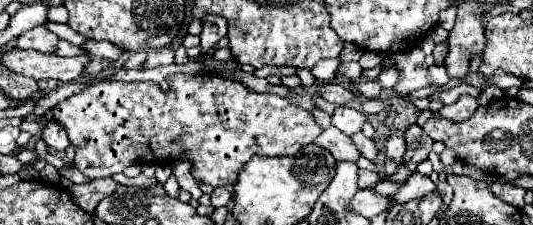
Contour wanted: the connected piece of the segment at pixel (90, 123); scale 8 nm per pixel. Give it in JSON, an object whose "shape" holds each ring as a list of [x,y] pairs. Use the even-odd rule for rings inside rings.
{"shape":[[[177,73],[167,77],[163,83],[101,81],[57,103],[53,107],[53,115],[67,129],[69,141],[75,147],[75,167],[87,177],[111,177],[135,163],[171,167],[177,161],[187,161],[195,181],[211,187],[233,185],[237,181],[237,171],[253,155],[295,155],[299,149],[313,143],[313,139],[323,131],[311,111],[293,105],[285,97],[251,91],[241,81],[217,73]]]}

